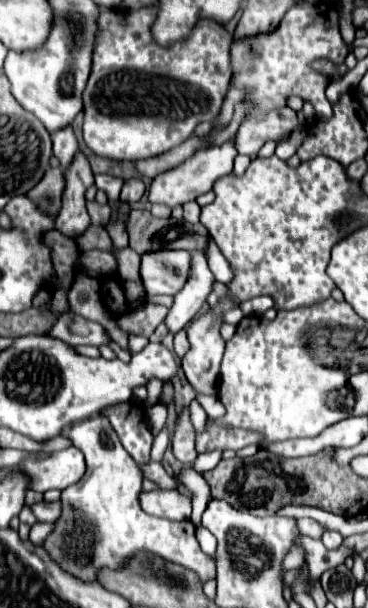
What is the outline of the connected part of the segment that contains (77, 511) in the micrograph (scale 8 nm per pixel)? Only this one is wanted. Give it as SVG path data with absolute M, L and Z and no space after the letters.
M92 418L80 422L70 430L68 438L84 452L88 470L78 484L62 490L62 516L56 522L56 530L42 544L52 560L88 582L96 580L100 566L120 568L136 550L148 550L168 562L198 572L202 582L216 576L216 564L212 556L200 550L190 520L164 520L140 508L138 494L142 492L142 470L124 450L108 420Z

